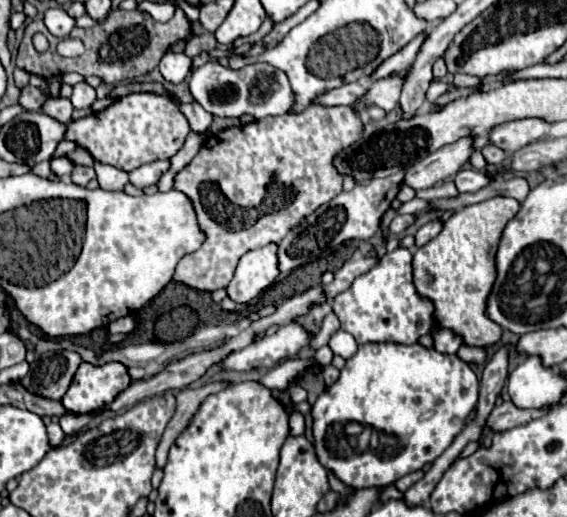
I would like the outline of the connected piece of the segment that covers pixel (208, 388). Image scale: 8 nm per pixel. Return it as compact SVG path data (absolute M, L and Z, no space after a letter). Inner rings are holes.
M216 381L216 383L206 383L198 389L182 389L178 395L176 395L176 413L172 417L172 421L168 423L162 439L160 439L160 445L158 445L158 451L156 451L156 465L158 467L164 467L166 465L166 459L168 459L168 451L172 447L172 443L178 439L178 435L190 425L192 417L198 413L200 405L204 403L204 399L208 395L214 395L226 387L230 387L232 383L224 383L224 381Z

